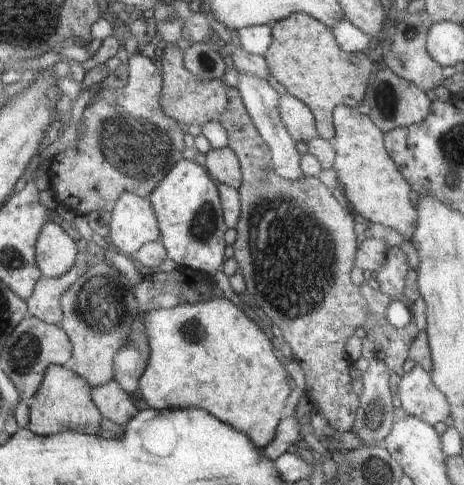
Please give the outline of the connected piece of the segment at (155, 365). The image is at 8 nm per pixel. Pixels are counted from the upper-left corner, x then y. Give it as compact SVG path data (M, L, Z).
M212 297L197 303L178 305L171 309L151 310L144 315L143 321L148 332L151 354L146 372L140 378L138 396L146 400L150 409L187 409L192 406L204 408L206 412L212 412L212 416L216 416L218 420L248 435L261 450L272 444L277 428L284 420L284 414L290 412L288 400L292 400L292 392L296 392L296 388L292 388L292 372L288 372L288 361L280 360L280 352L276 352L276 344L272 344L272 336L268 336L268 332L264 332L264 328L260 328L260 324L252 320L252 316L248 316L247 311L241 311L227 298Z

